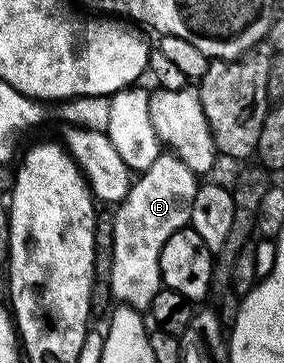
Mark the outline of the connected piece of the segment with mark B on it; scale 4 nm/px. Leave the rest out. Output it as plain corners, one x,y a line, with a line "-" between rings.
159,153
156,161
152,161
152,165
148,165
148,169
131,182
130,192
117,204
114,211
114,256
110,294
119,304
146,309
149,308
152,297
156,297
156,293
162,290
160,249
164,249
164,241
168,241
172,233
189,224
192,201
199,186
199,176
195,175
192,169
188,169
181,157
173,153

